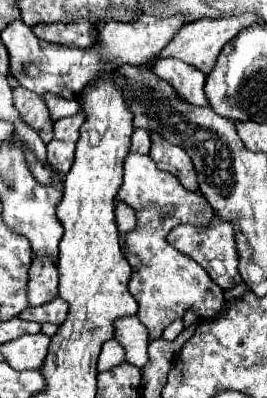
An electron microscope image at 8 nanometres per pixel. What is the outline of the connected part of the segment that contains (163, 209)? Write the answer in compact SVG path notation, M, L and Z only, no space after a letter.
M130 153L126 157L124 183L118 191L118 199L136 211L136 227L122 235L122 239L124 247L140 257L140 267L132 273L130 293L138 303L138 319L148 327L150 341L158 339L174 319L182 319L188 309L200 319L212 319L226 303L222 289L196 261L182 255L166 241L168 231L180 223L210 225L214 211L208 201L198 191L186 191L174 175L160 171L148 155L140 153Z

